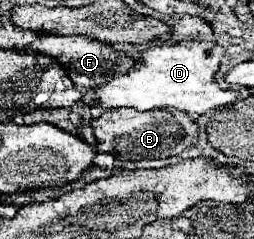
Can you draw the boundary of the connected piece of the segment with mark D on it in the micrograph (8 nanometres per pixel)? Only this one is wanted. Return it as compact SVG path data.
M184 41L176 45L154 45L144 51L144 61L138 61L128 75L114 77L110 83L100 85L98 93L94 97L94 105L102 107L134 107L138 111L148 111L156 107L174 107L180 111L186 111L192 117L202 117L210 111L218 111L224 107L230 107L238 101L238 91L236 89L222 89L216 81L216 73L220 69L224 51L218 43L214 41Z

